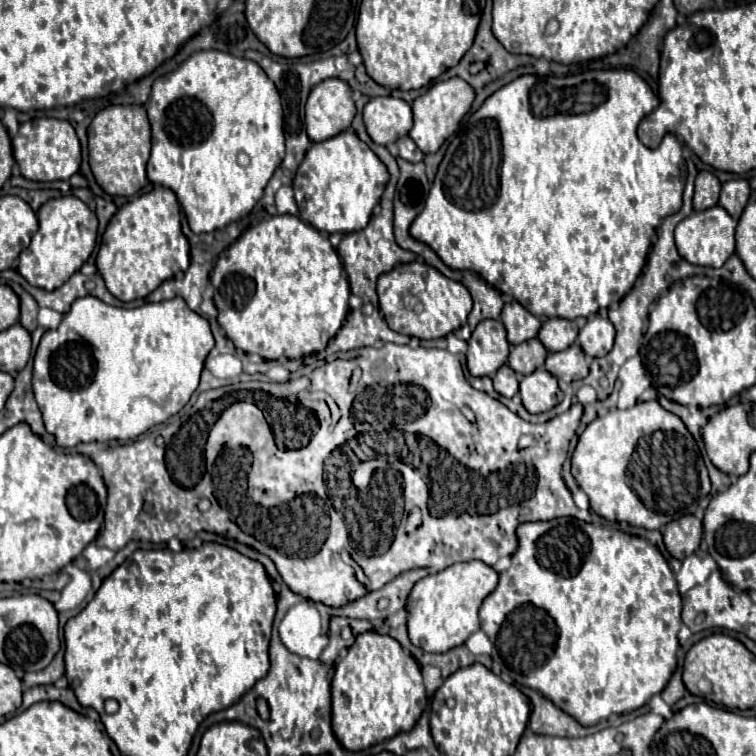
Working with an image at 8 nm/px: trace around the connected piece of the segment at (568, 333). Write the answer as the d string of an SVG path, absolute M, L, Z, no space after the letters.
M560 317L548 319L538 333L538 339L542 341L542 345L548 351L566 349L576 341L576 337L578 337L576 321L568 321L568 319L560 319Z

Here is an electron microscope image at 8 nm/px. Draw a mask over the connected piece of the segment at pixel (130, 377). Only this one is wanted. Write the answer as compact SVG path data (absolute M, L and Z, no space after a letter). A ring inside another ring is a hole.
M80 297L72 303L72 309L64 315L62 319L62 327L54 329L54 331L46 331L36 355L34 355L34 379L32 379L32 389L36 395L36 403L42 411L44 417L44 425L48 429L48 433L52 433L56 437L56 443L60 447L74 447L78 443L90 443L90 441L126 441L126 439L136 439L138 435L146 433L150 427L164 423L168 417L176 415L190 399L190 395L196 391L198 387L198 379L200 379L200 371L204 367L204 359L210 353L210 349L214 347L214 337L210 331L210 325L204 317L200 317L198 313L194 313L186 301L182 297L174 297L174 299L166 299L160 303L146 303L142 307L134 307L134 309L124 309L124 307L112 307L106 305L104 301L100 301L98 297Z

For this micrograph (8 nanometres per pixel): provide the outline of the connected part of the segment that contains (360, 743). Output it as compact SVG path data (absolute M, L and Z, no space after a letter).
M366 631L356 637L332 677L332 729L348 751L362 751L374 743L410 731L428 705L420 665L396 639Z

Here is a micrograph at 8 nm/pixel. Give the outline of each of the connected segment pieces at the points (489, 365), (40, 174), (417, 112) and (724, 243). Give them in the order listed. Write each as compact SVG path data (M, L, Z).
M480 321L468 341L466 357L468 371L474 377L496 373L508 359L508 341L502 321Z
M40 117L20 125L20 133L12 139L14 159L26 179L32 181L56 181L70 179L80 169L80 141L74 127L68 121Z
M452 77L448 81L440 81L430 85L414 103L412 103L412 113L414 113L414 127L410 131L412 141L418 145L422 153L434 153L438 147L458 129L462 117L468 113L470 105L474 101L474 89L460 77Z
M720 205L710 207L706 211L700 213L692 213L690 217L682 219L676 227L676 247L680 251L680 255L694 263L694 265L706 265L706 267L722 267L724 261L734 253L734 229L736 229L736 221L732 219L732 215L722 209Z

